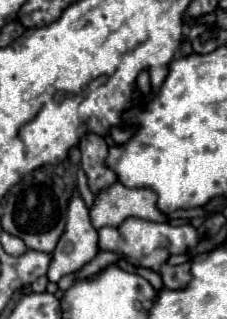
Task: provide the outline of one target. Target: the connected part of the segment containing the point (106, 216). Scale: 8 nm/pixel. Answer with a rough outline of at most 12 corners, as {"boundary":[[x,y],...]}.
{"boundary":[[116,182],[96,196],[92,226],[130,216],[162,220],[148,188]]}

